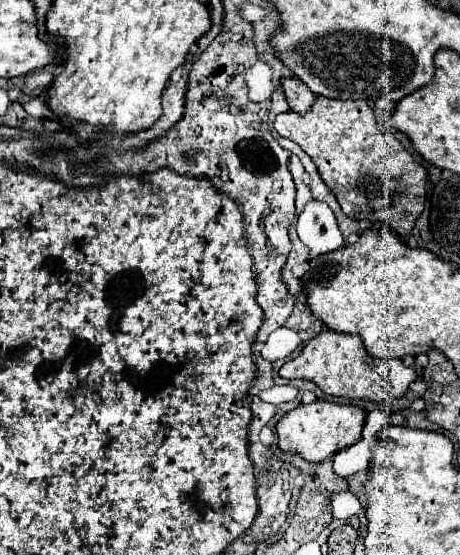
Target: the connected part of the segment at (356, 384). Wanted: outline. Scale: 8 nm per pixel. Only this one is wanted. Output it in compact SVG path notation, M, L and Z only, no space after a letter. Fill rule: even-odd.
M327 327L319 335L309 339L295 359L285 361L283 367L279 369L279 375L285 379L315 381L329 395L369 399L375 403L389 401L393 397L403 397L403 393L409 389L409 383L417 379L415 369L405 365L401 359L371 357L369 353L365 353L359 335L341 335Z

